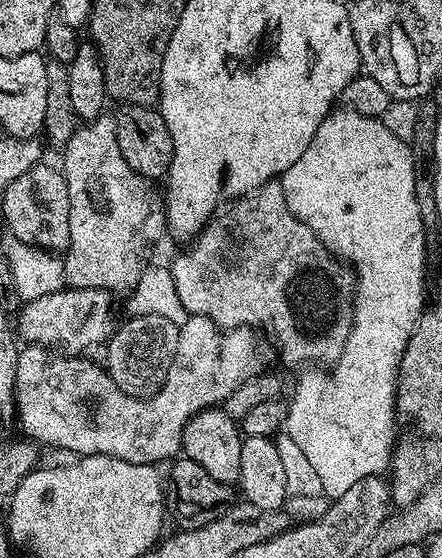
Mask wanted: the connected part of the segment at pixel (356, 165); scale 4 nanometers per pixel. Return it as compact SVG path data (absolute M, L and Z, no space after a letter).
M333 109L328 116L318 125L318 133L314 133L314 141L306 145L302 157L290 165L283 175L279 176L278 182L282 185L282 197L286 197L286 205L302 225L309 227L317 235L322 243L332 251L337 259L348 264L352 268L357 280L356 298L354 300L354 310L352 312L352 328L350 335L346 337L346 345L338 357L338 361L331 364L332 376L328 376L324 369L304 369L299 372L300 380L296 383L296 388L292 391L292 399L288 403L288 422L286 424L286 434L294 437L296 444L306 453L306 458L310 460L310 465L314 468L314 473L318 473L322 480L322 489L325 496L335 497L346 493L346 489L358 485L371 475L383 476L389 470L392 452L394 450L394 438L392 433L398 424L398 412L396 410L396 378L400 372L400 362L404 356L406 345L414 333L416 323L419 321L426 306L424 299L424 234L426 228L424 218L418 205L418 197L414 194L418 186L416 179L417 160L412 154L412 148L405 140L394 137L390 129L386 129L383 118L371 119L362 117L362 113L354 113L347 109Z

